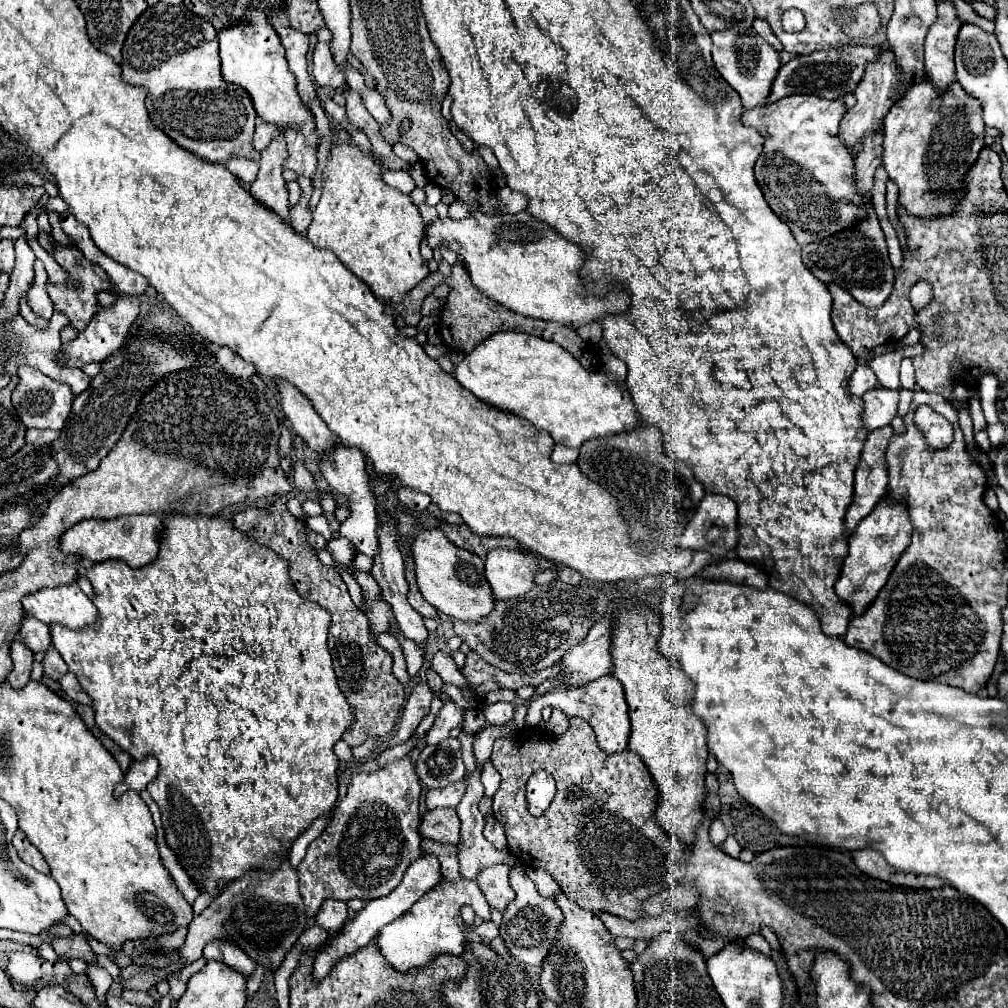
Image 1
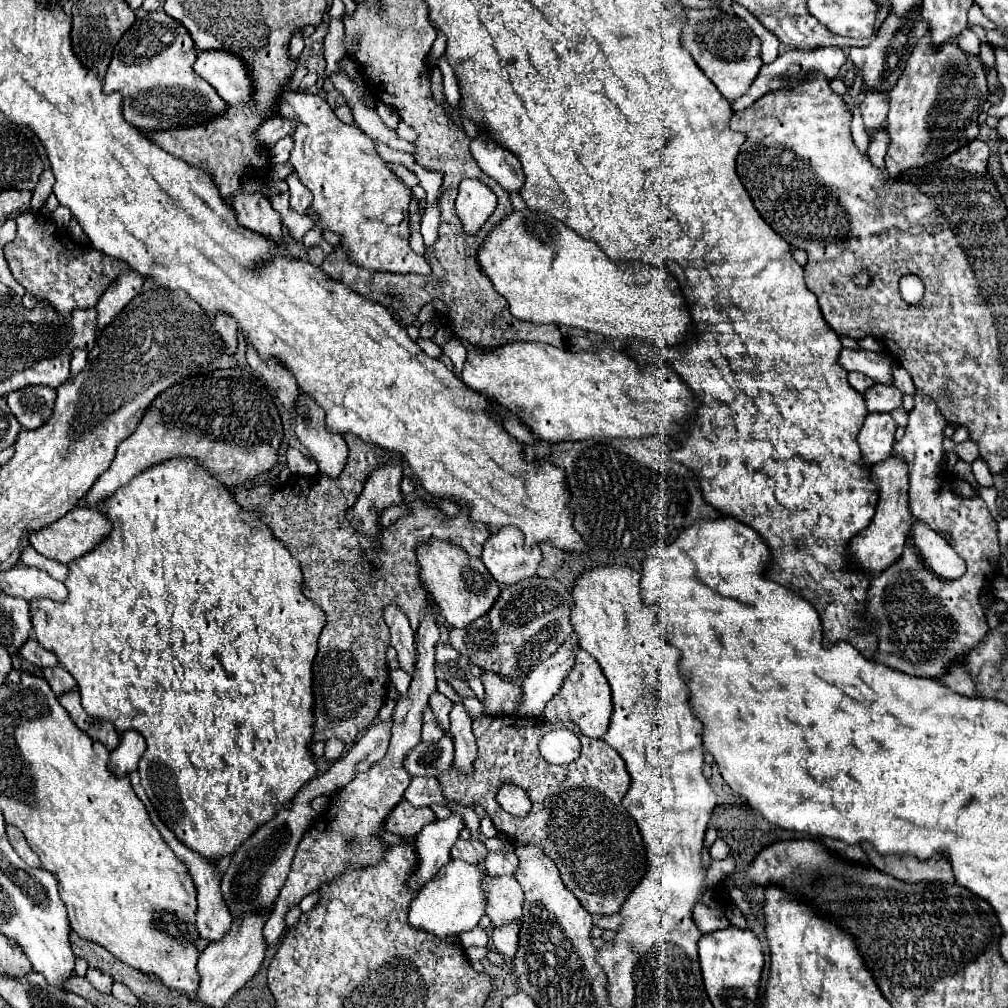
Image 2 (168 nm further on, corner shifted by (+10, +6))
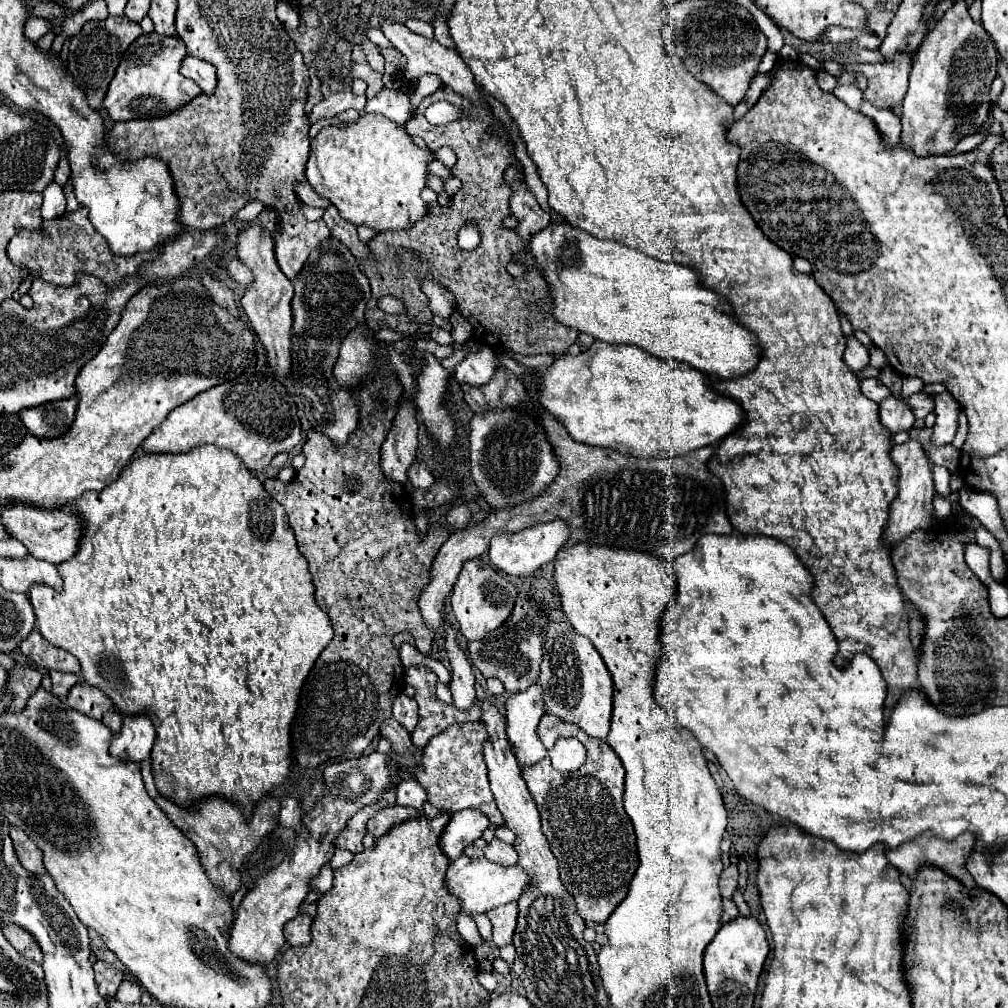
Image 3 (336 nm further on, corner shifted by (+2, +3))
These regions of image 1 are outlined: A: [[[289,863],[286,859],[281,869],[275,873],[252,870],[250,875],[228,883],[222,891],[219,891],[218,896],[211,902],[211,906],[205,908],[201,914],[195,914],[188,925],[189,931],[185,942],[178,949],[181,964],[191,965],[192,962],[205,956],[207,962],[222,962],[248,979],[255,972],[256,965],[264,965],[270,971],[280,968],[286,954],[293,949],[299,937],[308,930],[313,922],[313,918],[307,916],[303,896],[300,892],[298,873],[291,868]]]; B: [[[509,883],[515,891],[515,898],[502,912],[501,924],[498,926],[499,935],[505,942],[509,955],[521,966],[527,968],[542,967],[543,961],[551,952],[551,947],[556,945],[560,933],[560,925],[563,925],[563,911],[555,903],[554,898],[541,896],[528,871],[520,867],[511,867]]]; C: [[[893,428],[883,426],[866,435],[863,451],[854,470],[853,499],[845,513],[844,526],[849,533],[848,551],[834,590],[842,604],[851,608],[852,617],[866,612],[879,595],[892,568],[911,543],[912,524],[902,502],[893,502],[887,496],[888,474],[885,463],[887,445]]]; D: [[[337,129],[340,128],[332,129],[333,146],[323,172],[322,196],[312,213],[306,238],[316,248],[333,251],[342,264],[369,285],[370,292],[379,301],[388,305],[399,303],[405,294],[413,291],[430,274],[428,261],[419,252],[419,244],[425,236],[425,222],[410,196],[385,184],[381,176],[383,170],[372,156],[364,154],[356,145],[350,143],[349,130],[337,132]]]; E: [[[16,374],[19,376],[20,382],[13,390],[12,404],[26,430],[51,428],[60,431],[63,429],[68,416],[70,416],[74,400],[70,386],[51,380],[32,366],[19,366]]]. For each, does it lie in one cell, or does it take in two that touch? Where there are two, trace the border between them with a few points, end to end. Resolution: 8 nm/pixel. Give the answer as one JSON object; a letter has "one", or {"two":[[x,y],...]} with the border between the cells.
{"A":{"two":[[202,955],[202,949],[210,940],[226,940],[239,947],[256,964]]},"B":"one","C":{"two":[[886,496],[875,504],[856,525],[853,533],[849,535]]},"D":"one","E":"one"}

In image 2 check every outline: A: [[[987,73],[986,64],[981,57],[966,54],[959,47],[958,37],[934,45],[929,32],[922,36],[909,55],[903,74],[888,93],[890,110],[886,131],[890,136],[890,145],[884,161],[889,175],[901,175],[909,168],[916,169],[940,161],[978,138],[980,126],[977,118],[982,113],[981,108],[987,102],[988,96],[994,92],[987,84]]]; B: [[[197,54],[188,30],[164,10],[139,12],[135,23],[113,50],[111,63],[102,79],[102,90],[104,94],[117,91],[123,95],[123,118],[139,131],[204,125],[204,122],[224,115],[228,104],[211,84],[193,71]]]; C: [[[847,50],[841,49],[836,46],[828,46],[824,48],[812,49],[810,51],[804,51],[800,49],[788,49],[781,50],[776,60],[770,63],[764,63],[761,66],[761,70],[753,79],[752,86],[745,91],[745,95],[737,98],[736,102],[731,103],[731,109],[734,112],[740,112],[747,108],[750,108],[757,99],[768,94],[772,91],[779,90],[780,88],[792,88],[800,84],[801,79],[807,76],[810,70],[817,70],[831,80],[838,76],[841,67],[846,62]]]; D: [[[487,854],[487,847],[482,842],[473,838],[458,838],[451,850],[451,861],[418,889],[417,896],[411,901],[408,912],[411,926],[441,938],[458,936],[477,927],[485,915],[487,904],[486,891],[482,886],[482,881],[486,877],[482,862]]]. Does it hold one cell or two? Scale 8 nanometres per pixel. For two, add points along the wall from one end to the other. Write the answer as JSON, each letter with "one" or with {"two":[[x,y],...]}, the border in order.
{"A":"one","B":"one","C":"one","D":{"two":[[451,859],[457,858],[481,865]]}}

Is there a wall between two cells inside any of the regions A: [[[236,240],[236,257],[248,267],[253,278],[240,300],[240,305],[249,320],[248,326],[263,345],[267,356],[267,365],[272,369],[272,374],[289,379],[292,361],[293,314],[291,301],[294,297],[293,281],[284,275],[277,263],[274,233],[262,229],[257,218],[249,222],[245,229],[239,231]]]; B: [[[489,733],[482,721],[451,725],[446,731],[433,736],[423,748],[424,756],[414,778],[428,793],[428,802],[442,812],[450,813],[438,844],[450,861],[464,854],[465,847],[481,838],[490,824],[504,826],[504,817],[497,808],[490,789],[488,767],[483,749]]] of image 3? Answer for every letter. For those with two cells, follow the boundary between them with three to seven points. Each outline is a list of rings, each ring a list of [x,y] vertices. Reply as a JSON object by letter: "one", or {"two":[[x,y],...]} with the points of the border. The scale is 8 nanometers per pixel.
{"A":"one","B":{"two":[[450,814],[464,808],[477,808],[490,823]]}}

